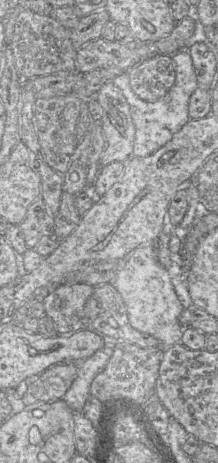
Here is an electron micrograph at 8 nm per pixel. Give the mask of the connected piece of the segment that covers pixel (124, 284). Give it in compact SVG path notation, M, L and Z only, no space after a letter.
M154 244L139 246L125 259L119 261L117 272L111 284L120 294L133 328L155 337L160 341L163 348L181 343L184 328L179 323L179 316L185 306L174 290L168 271L158 262Z

